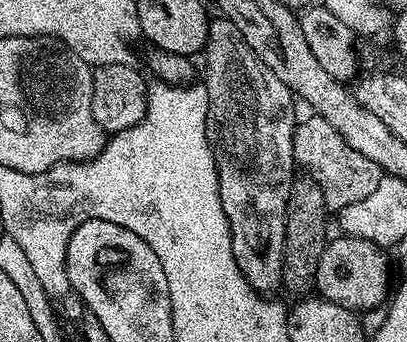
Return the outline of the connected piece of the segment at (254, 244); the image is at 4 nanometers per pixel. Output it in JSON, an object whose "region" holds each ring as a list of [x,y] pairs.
{"region":[[[225,17],[210,19],[206,38],[206,136],[214,148],[214,162],[218,165],[218,192],[224,209],[224,217],[230,226],[232,253],[242,276],[259,293],[274,293],[282,287],[282,254],[284,253],[284,229],[286,228],[286,203],[290,189],[296,180],[294,162],[295,96],[252,53],[252,49],[240,37],[240,29]]]}

